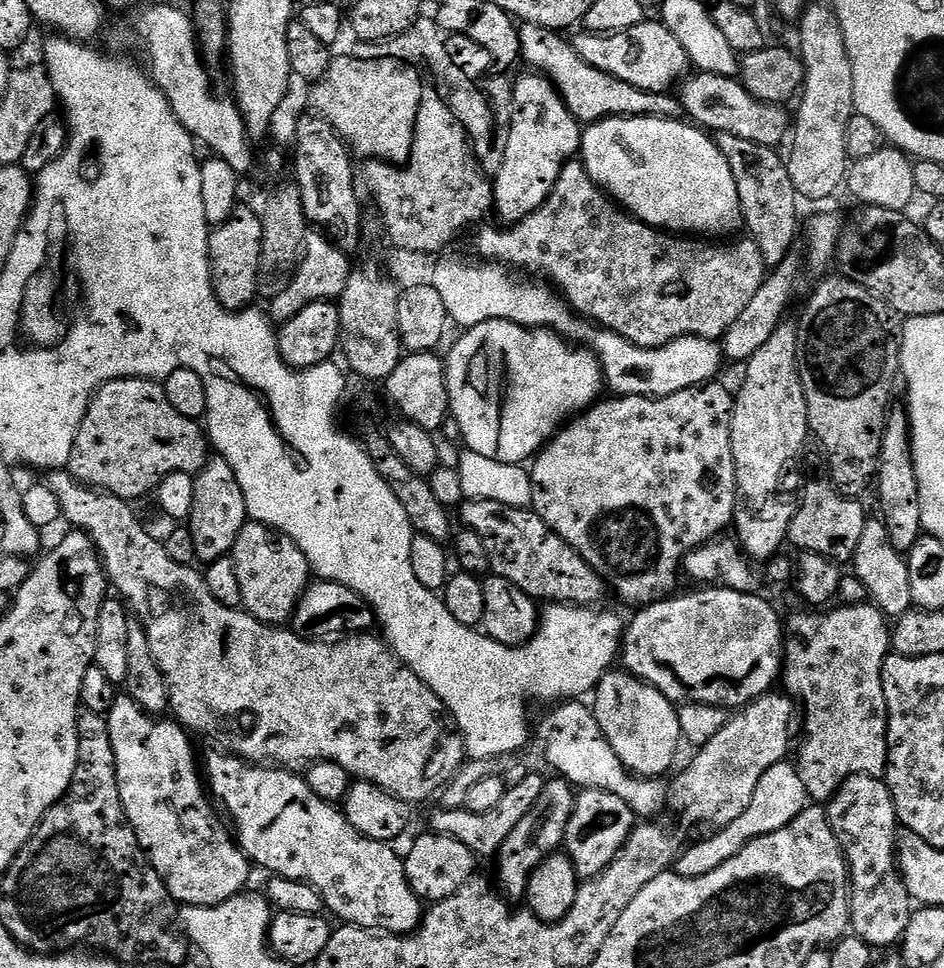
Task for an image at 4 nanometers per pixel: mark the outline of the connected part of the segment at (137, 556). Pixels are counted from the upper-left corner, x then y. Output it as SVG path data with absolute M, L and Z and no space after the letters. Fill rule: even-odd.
M52 470L47 473L46 482L54 494L58 494L60 499L60 511L65 521L72 523L71 527L81 530L96 543L96 551L100 553L100 559L104 561L104 570L110 581L111 587L116 588L122 597L125 605L133 613L144 616L144 624L148 645L162 670L162 674L168 683L168 702L175 719L179 721L185 729L193 733L205 732L208 736L213 736L217 740L217 745L223 746L229 753L235 754L249 762L263 762L265 765L283 766L289 770L299 769L309 762L317 760L332 760L338 766L342 766L356 780L368 780L371 784L377 784L382 790L386 790L399 800L406 800L409 804L419 805L419 800L428 800L437 795L444 785L452 779L452 775L459 770L466 759L466 749L464 737L459 728L456 727L456 720L452 717L444 701L418 678L407 666L396 657L396 653L388 647L387 643L379 635L373 634L352 634L347 638L336 638L329 642L323 640L307 640L304 636L299 636L294 630L289 630L284 626L273 626L264 624L240 608L231 608L214 598L210 594L208 584L204 581L203 575L195 567L179 564L170 558L170 554L165 550L163 543L155 540L150 533L144 529L142 521L136 517L136 512L129 501L112 496L109 492L97 490L87 484L81 484L67 470Z

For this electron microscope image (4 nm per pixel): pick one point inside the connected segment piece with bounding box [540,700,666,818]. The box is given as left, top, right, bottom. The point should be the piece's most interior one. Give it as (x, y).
(574, 745)

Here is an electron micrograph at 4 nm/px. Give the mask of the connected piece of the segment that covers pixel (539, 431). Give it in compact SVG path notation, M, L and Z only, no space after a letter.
M491 320L467 329L463 335L446 355L448 406L451 419L456 419L457 426L464 431L463 447L485 458L518 465L531 461L565 421L597 403L600 387L605 387L604 370L595 352L573 346L547 328L526 328L509 320Z

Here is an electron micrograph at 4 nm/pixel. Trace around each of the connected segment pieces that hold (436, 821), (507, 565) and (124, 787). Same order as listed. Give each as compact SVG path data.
M531 774L523 779L518 786L505 787L502 802L498 802L498 806L494 806L494 810L486 810L482 814L474 814L469 808L465 807L441 807L440 812L436 812L432 816L431 831L435 835L449 836L458 842L462 842L462 846L466 846L477 858L495 857L500 851L502 842L506 842L506 838L510 838L514 826L518 826L518 822L522 822L522 818L526 818L526 814L530 814L534 802L538 802L538 798L542 794L545 783L545 777Z
M465 499L458 512L464 523L461 525L476 532L478 538L486 542L486 550L490 550L491 571L495 575L514 582L537 602L599 605L606 593L603 578L535 510L515 508L492 500Z
M126 694L117 695L106 719L110 742L114 746L118 790L124 803L124 813L132 823L138 842L148 853L149 862L156 867L173 898L184 906L214 906L245 891L249 887L248 875L254 871L253 865L233 833L224 829L223 822L212 809L213 801L206 791L201 769L200 772L196 769L196 752L188 741L189 733L175 719L164 720L168 718L157 718L143 712Z

